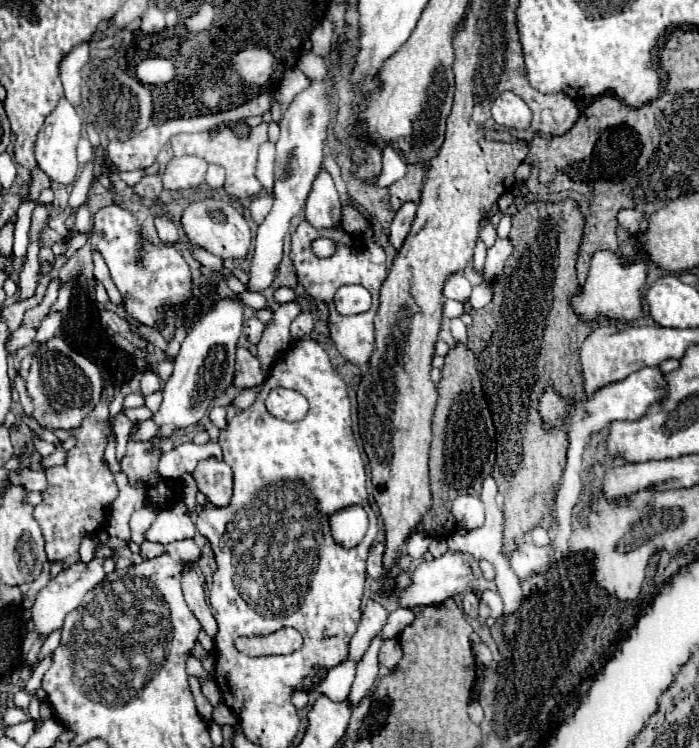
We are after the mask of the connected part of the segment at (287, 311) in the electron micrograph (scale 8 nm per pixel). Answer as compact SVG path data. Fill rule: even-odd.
M298 302L282 304L274 312L274 320L270 324L266 324L262 340L258 342L258 358L260 358L264 370L268 370L272 366L272 362L278 358L278 352L284 350L286 344L290 342L289 328L300 312Z

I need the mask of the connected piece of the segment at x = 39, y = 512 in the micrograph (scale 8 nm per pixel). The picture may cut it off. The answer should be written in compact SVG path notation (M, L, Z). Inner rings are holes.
M108 384L102 392L102 402L92 410L88 418L84 418L82 426L72 430L72 434L78 438L76 446L68 450L68 458L64 466L48 468L48 490L42 494L44 502L34 508L34 518L40 522L44 540L46 540L46 554L50 562L62 560L64 568L74 564L78 560L78 546L84 536L94 536L102 528L106 528L106 516L110 510L110 504L118 496L118 488L114 482L114 476L104 466L104 446L106 436L110 428L106 426L108 418L108 404L112 400L112 384Z

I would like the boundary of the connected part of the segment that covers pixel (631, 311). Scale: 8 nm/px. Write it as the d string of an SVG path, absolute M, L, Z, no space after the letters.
M596 252L590 262L588 280L582 286L580 296L572 298L572 306L576 314L590 322L602 318L616 318L618 322L630 322L642 314L640 288L646 282L646 262L640 260L642 254L636 254L636 262L628 264L628 258L616 258L612 252Z

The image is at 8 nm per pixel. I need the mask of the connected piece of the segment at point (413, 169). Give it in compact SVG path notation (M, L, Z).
M408 166L408 174L388 186L388 206L392 212L398 212L406 200L414 200L418 204L420 192L422 192L422 178L424 178L424 168L422 166Z

